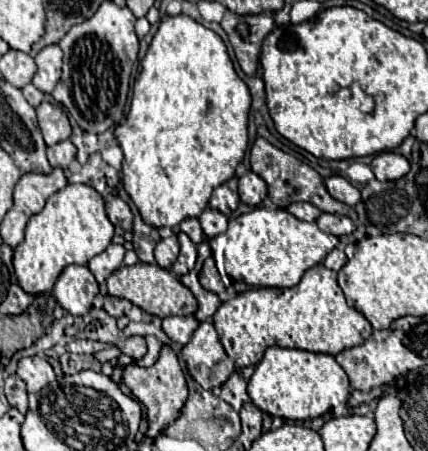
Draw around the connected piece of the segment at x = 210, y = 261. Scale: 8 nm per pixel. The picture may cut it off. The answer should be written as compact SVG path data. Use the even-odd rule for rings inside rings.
M256 207L250 213L230 219L226 232L209 240L209 245L213 256L205 260L199 281L204 289L216 295L226 293L230 286L237 293L250 288L294 287L304 271L324 261L324 257L336 247L316 223L300 221L286 209L266 207ZM235 282L238 286L232 286Z

